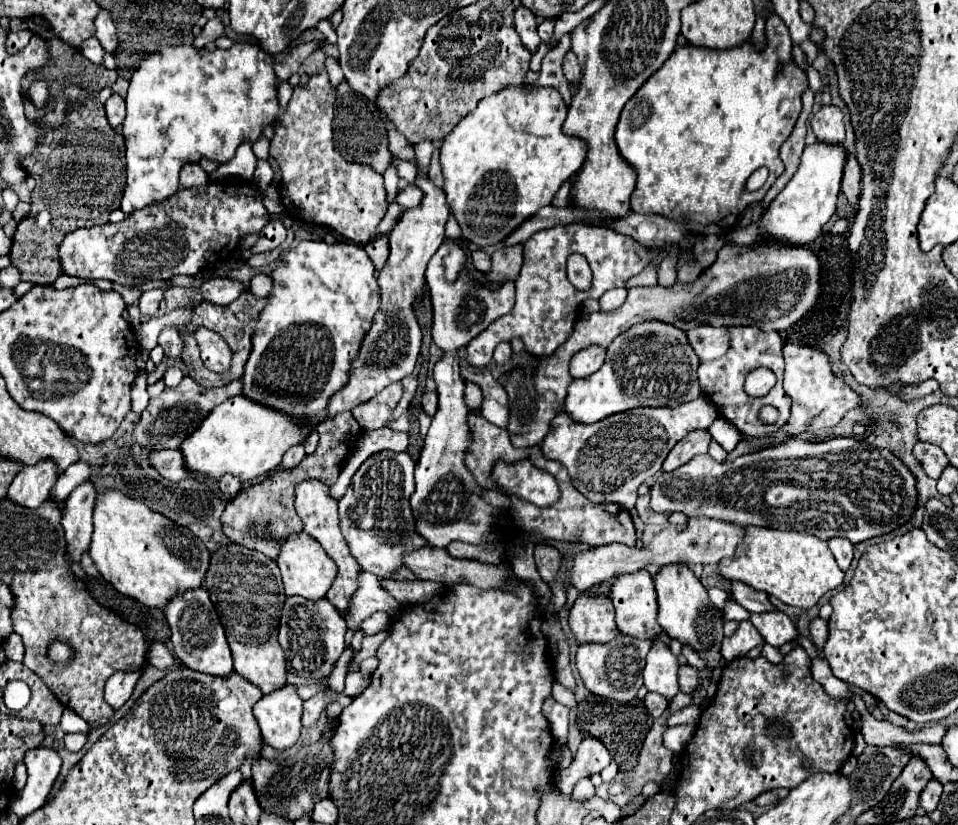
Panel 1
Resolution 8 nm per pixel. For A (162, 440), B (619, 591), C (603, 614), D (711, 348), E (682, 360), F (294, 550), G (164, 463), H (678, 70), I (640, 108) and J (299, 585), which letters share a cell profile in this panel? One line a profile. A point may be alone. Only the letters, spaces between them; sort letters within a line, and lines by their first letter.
A
B
C
D
E
F J
G
H I

